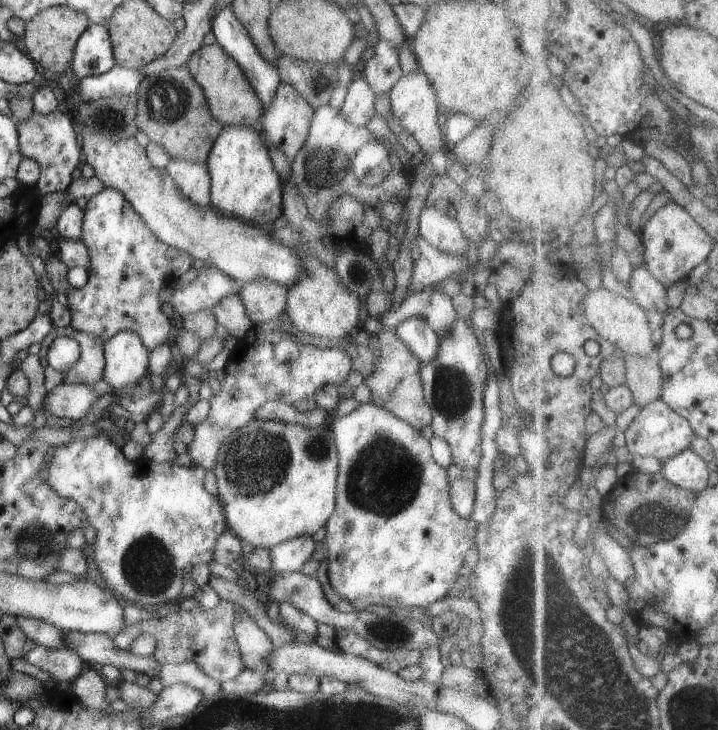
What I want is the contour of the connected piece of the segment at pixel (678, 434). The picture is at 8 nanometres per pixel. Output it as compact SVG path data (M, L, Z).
M663 398L641 409L640 414L634 416L634 420L625 432L627 447L634 456L655 457L662 464L683 454L686 450L693 449L696 440L699 438L692 422L684 418L684 415L680 414L675 407L670 406Z

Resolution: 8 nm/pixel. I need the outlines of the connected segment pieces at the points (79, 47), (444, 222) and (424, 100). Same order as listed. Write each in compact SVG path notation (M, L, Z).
M91 24L77 40L69 69L79 81L104 74L116 65L107 27Z
M424 204L418 218L419 236L446 254L462 254L468 250L468 239L456 219L436 207Z
M418 68L412 74L402 75L402 78L389 90L393 117L400 126L409 132L426 154L424 160L429 161L430 155L445 147L443 129L438 125L438 114L441 112L432 83L428 82L426 74Z

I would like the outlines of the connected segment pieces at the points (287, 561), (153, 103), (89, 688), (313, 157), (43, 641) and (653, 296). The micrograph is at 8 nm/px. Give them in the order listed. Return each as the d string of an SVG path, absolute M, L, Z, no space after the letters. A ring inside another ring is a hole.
M308 535L285 540L270 550L272 572L286 574L299 571L306 562L311 560L315 550L315 541Z
M186 65L145 76L136 95L136 126L150 138L150 143L162 146L171 159L206 163L223 126L212 116L202 88Z
M90 669L78 674L71 683L73 686L72 694L83 706L90 708L90 710L104 712L104 714L115 712L111 702L108 702L108 698L106 698L108 682L104 676L98 675L96 671Z
M328 104L315 109L308 138L290 165L291 174L294 174L294 184L302 192L308 214L318 224L328 216L326 208L330 208L332 202L340 198L340 194L357 197L361 182L351 171L351 160L356 156L358 149L370 141L374 141L372 132L366 127L346 122L337 108Z
M16 616L16 622L18 622L20 630L26 634L26 638L36 642L37 646L46 646L46 648L66 647L64 631L58 630L56 626L43 620L24 616Z
M643 262L632 272L632 280L630 286L637 295L638 302L646 309L657 309L664 315L670 312L670 298L668 298L668 290L665 284L662 284L654 272L650 270L650 266Z

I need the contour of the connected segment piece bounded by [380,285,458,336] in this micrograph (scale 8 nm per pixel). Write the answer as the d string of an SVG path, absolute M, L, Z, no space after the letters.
M433 285L407 294L402 306L386 311L381 316L380 322L384 329L394 330L399 322L412 316L424 318L438 336L450 332L450 326L458 319L452 305L452 298Z

